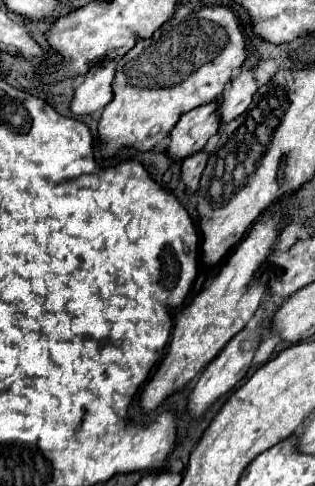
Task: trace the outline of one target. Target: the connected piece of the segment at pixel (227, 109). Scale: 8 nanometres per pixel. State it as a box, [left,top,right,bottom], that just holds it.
[221,67,257,123]

